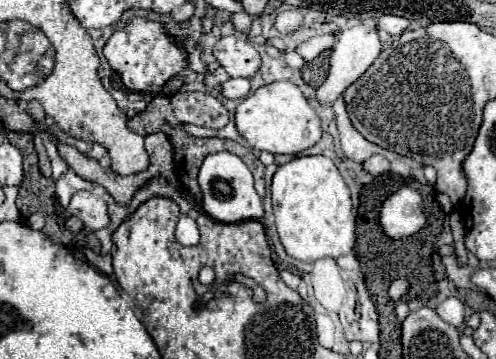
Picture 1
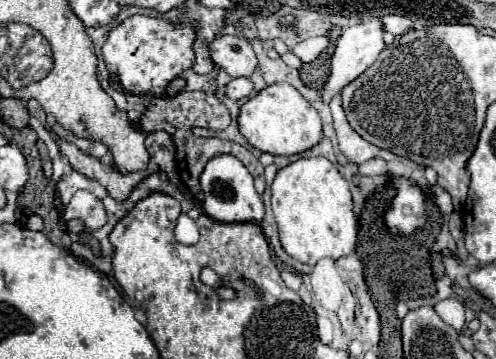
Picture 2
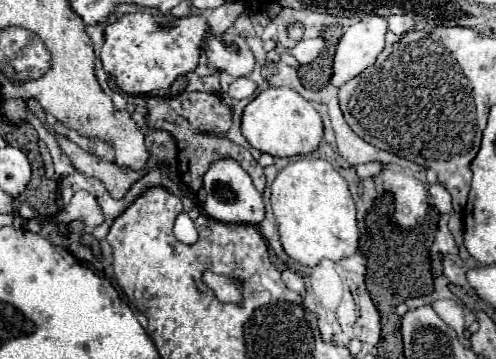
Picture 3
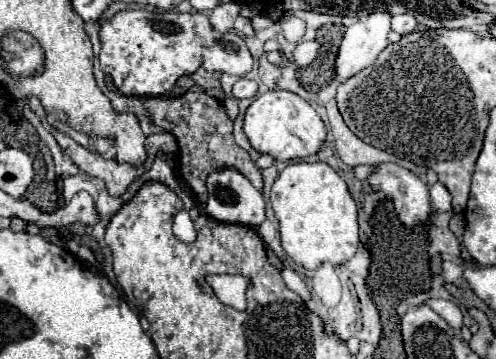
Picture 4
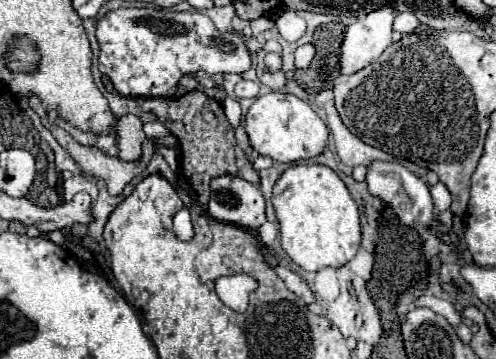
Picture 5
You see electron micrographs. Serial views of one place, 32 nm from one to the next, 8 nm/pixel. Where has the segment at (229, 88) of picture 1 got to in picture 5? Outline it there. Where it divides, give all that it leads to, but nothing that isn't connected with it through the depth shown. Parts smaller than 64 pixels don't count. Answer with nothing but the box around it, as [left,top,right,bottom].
[236,80,258,98]

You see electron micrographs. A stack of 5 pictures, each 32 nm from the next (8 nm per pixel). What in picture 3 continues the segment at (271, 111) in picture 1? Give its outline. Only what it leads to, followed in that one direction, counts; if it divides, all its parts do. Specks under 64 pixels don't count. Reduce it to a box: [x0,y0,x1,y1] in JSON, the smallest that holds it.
[242,88,324,158]

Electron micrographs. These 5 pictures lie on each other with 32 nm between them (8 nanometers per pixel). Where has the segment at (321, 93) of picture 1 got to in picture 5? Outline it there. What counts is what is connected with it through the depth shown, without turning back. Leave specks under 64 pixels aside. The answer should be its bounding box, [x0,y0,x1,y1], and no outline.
[340,6,396,74]

